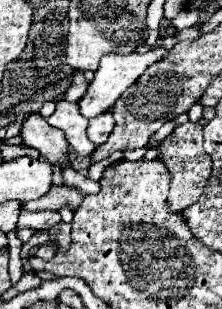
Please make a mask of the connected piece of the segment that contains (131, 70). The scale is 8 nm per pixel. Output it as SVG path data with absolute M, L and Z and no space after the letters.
M159 46L159 48L153 48L149 52L131 52L131 54L107 54L103 56L103 60L99 62L99 70L95 72L95 78L93 82L89 84L83 100L79 102L79 108L81 108L81 114L85 118L93 118L93 116L99 116L103 112L107 112L109 108L113 108L113 104L119 100L119 96L155 62L163 60L169 56L169 50Z

